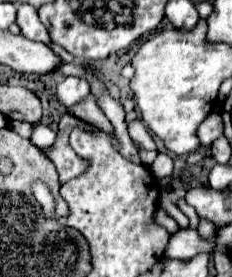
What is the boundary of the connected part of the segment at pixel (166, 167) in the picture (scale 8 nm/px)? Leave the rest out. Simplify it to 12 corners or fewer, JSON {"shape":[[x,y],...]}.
{"shape":[[160,152],[150,168],[158,176],[172,174],[174,162]]}

